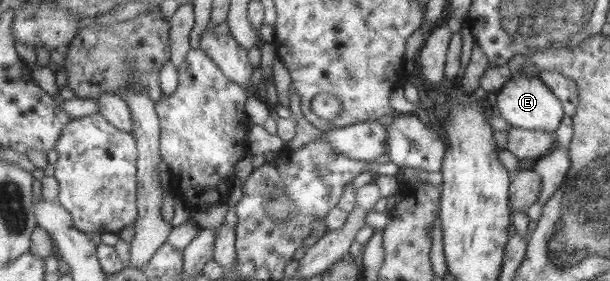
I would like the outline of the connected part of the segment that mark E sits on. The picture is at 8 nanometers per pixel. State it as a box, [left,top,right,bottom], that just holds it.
[496,71,563,131]

